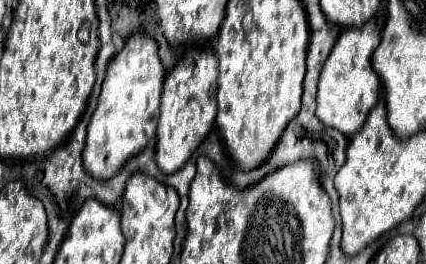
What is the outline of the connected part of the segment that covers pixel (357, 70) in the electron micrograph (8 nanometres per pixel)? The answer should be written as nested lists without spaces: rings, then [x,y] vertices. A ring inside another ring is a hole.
[[[372,19],[364,23],[360,29],[344,27],[328,55],[328,59],[322,65],[320,79],[318,79],[318,119],[336,131],[342,131],[346,137],[358,133],[362,129],[362,123],[366,121],[368,111],[378,103],[380,97],[380,79],[370,67],[370,55],[380,43],[380,27]]]

